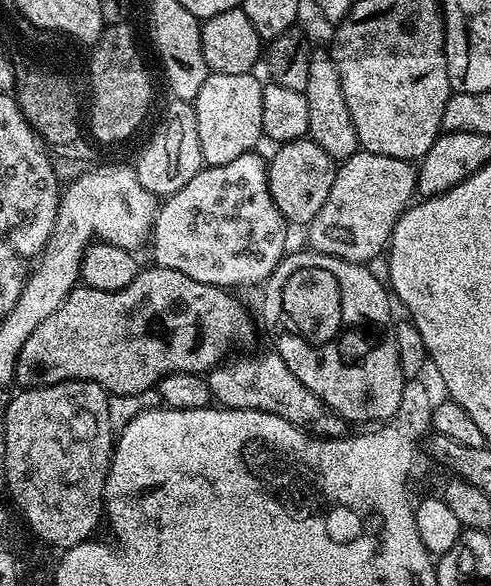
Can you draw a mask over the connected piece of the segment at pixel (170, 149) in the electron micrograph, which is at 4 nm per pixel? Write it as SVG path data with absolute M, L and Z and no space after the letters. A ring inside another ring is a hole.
M172 100L169 103L164 115L157 120L140 159L134 162L142 188L157 196L176 194L183 186L190 184L190 180L194 180L194 176L205 165L198 140L195 105L188 100Z

